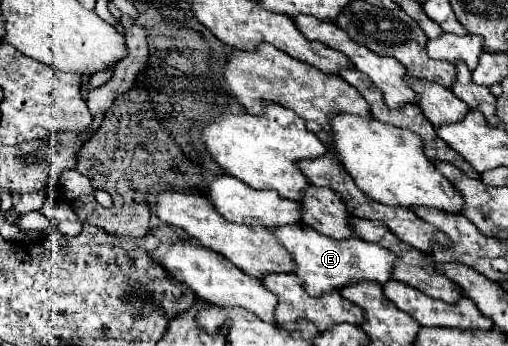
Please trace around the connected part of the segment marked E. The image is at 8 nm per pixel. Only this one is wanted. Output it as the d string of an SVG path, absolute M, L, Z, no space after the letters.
M304 223L272 227L270 233L274 233L278 237L278 243L284 245L284 249L292 255L292 261L296 265L294 275L302 279L306 293L310 293L312 297L318 297L330 289L340 289L342 285L354 279L370 279L370 281L378 281L380 285L384 285L390 279L394 253L382 249L382 245L368 243L358 237L332 239Z

